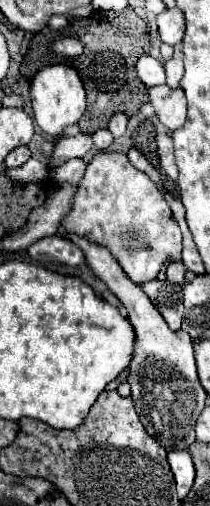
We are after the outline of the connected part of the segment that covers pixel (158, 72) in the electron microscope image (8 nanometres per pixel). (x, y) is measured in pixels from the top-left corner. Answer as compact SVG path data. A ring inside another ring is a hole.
M144 54L138 58L136 64L136 72L140 76L140 80L150 88L150 86L160 86L166 84L166 74L164 74L164 66L160 60L152 58L150 54Z

